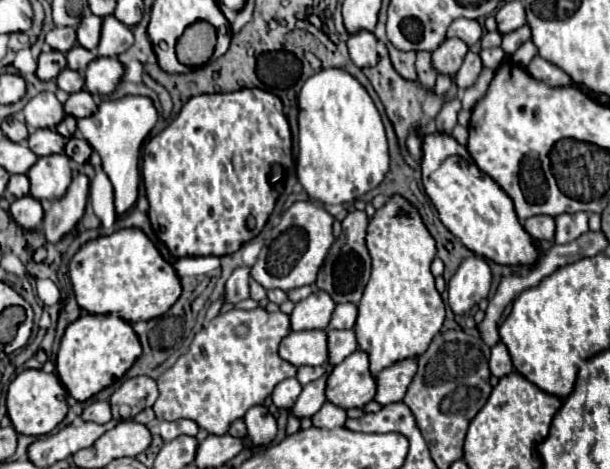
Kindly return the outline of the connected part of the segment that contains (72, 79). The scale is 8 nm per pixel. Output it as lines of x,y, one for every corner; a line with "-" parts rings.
65,68
65,70
57,76
57,86
59,86
61,90
65,90
67,94
81,92
81,90
83,90
83,84
85,84
83,76
81,76
79,72
75,72
75,70
69,70
69,68

